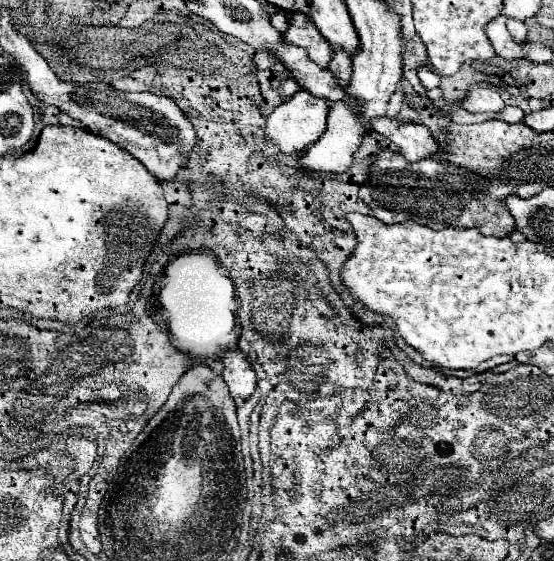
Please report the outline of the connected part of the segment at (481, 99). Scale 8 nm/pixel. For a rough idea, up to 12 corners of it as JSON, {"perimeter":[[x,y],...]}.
{"perimeter":[[469,88],[459,100],[467,112],[499,112],[505,102],[491,88]]}

